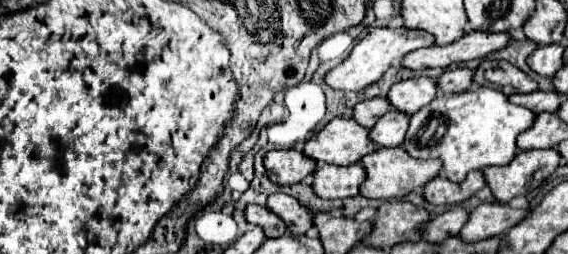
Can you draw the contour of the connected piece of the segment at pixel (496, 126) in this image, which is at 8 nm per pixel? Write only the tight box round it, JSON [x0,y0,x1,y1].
[402,87,534,183]

